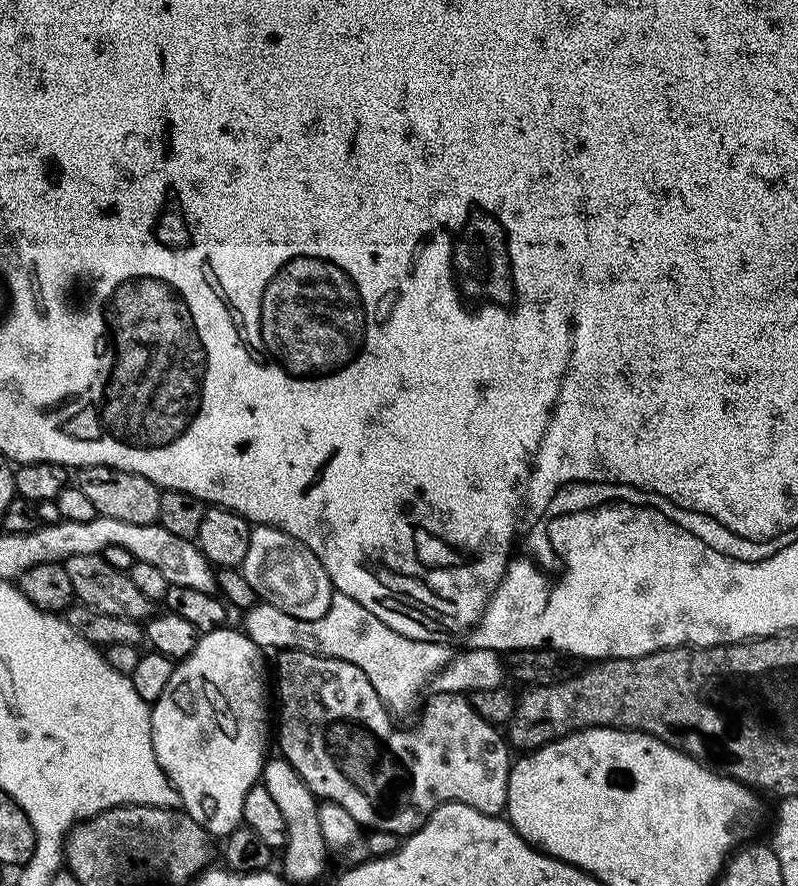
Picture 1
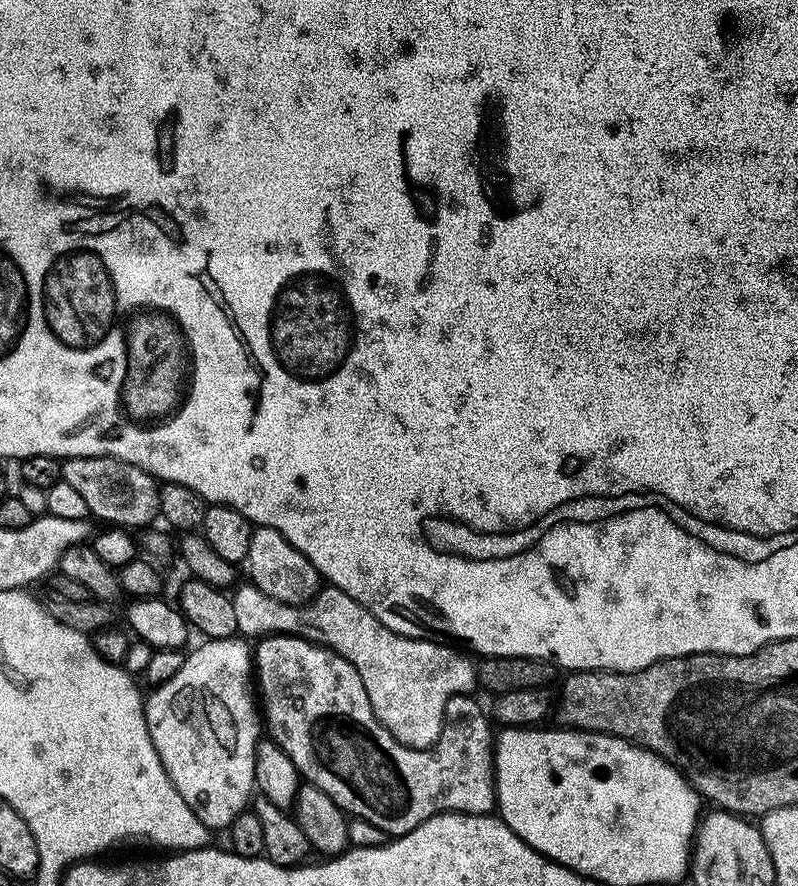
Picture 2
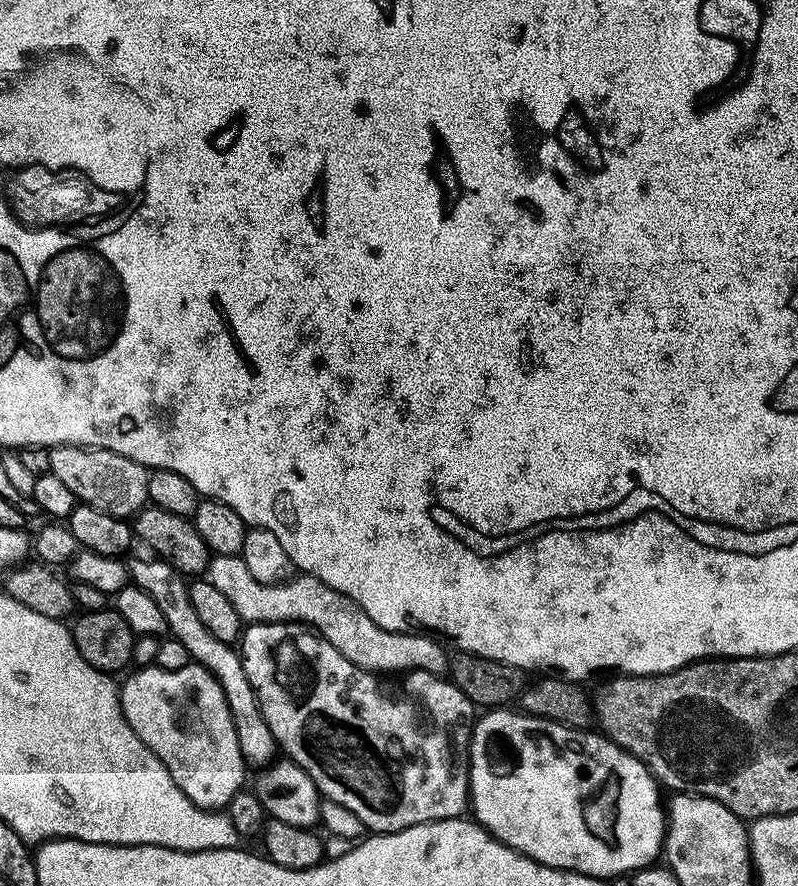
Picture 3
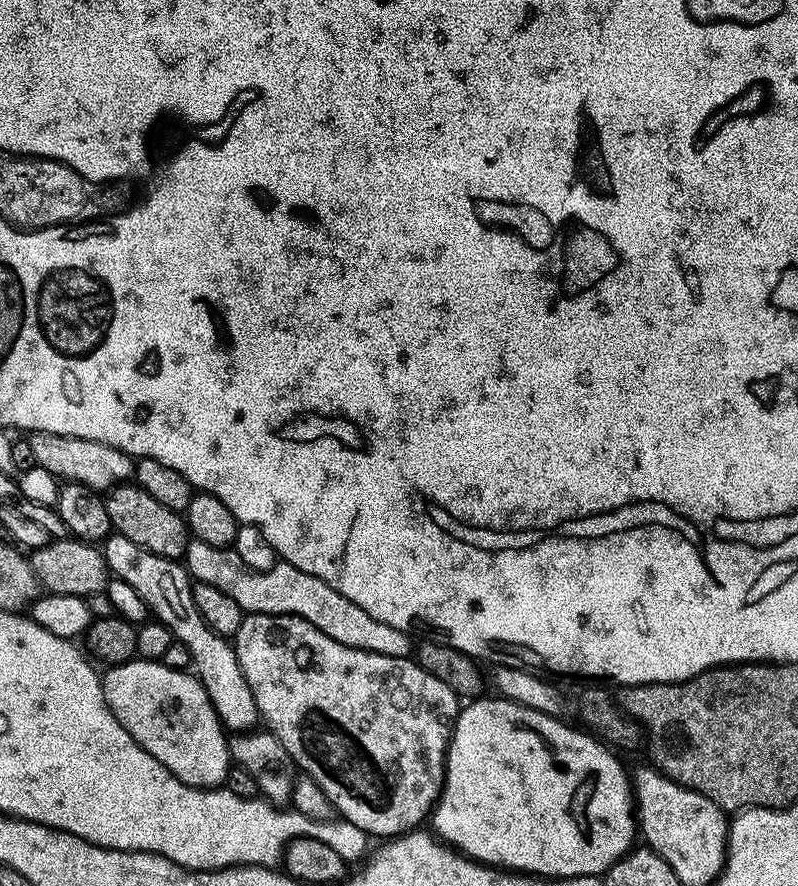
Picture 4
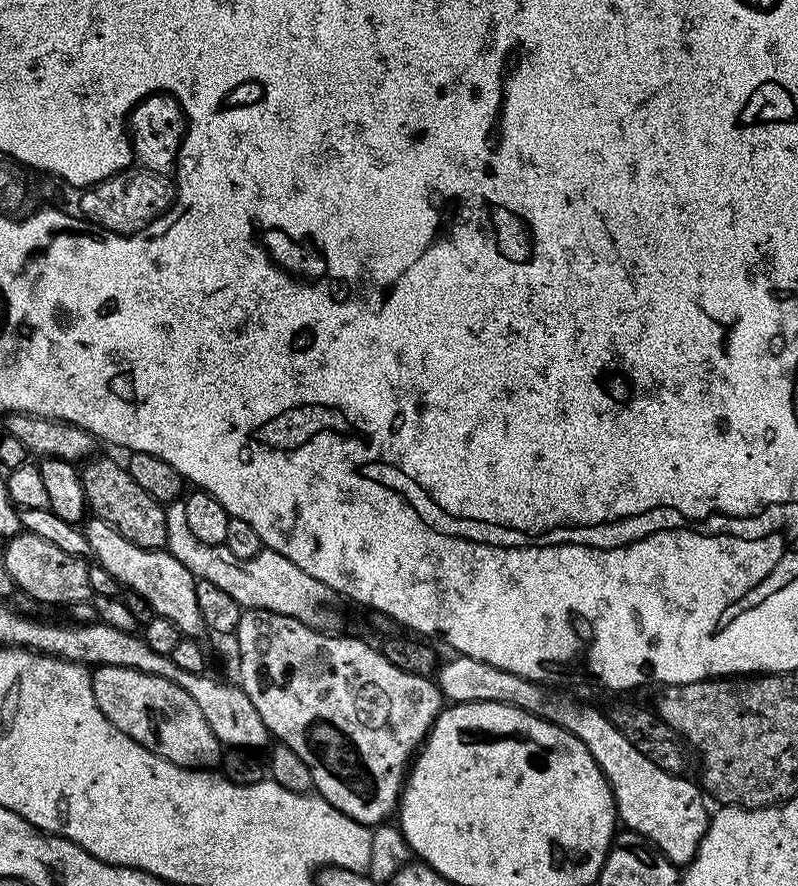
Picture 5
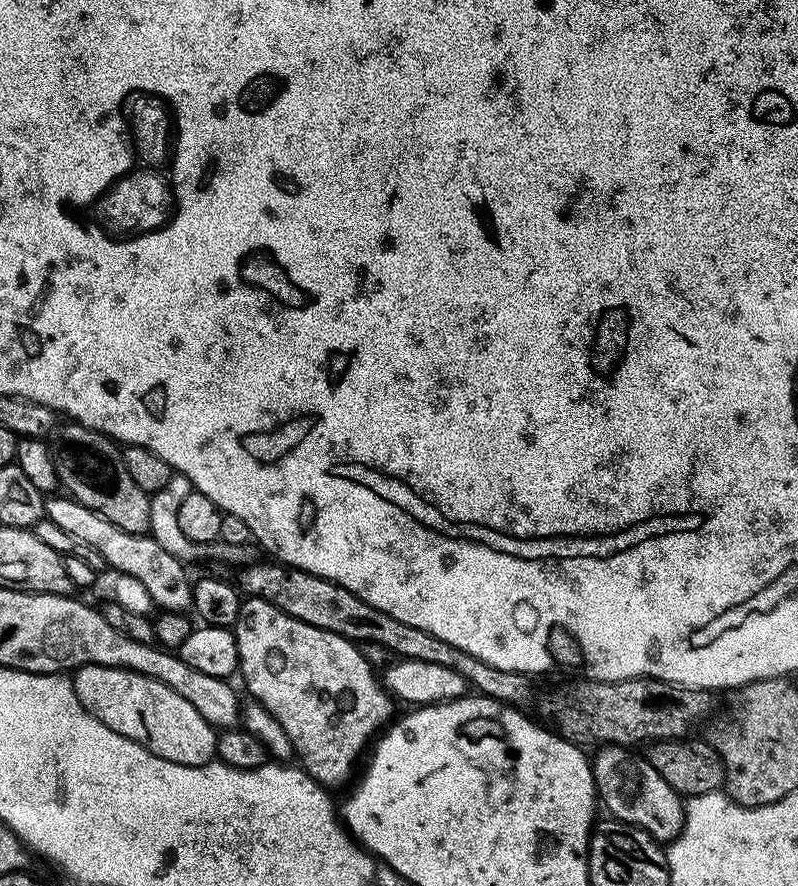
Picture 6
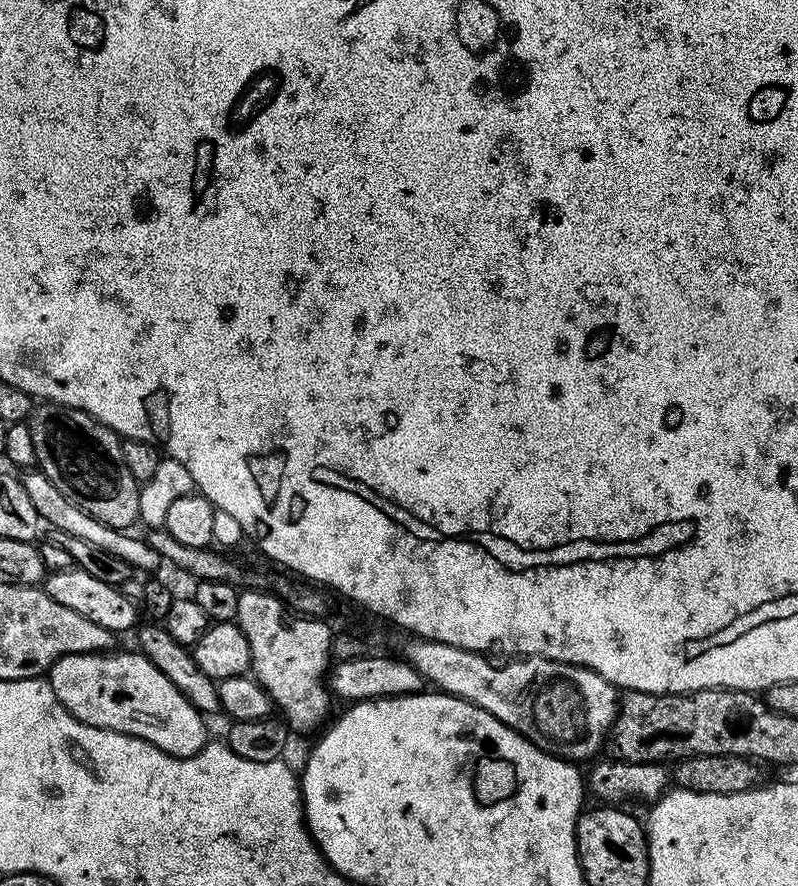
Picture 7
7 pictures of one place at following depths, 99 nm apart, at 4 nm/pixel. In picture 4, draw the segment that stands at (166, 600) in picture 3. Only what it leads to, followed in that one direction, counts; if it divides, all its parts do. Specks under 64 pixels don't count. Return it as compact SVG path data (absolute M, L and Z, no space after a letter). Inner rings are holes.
M115 534L103 541L102 551L109 573L115 579L134 586L134 590L142 594L149 613L159 623L165 624L172 631L174 639L186 646L186 650L190 650L191 671L202 682L225 729L234 734L255 729L261 723L261 718L254 702L254 694L250 690L250 682L246 682L246 674L242 674L242 666L238 666L235 647L225 637L210 630L206 622L202 622L202 614L198 614L198 606L194 606L194 581L189 576L187 567L180 560L150 554L150 550L134 546L130 538Z

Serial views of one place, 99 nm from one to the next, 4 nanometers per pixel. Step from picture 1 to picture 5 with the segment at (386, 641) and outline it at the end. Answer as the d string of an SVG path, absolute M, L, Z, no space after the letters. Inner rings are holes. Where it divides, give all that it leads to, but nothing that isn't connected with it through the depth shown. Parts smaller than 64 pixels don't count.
M183 499L173 500L165 507L166 514L166 551L197 580L211 582L219 586L223 592L230 594L234 602L247 610L270 610L274 614L282 614L302 622L306 626L316 628L319 632L335 633L340 624L340 616L331 608L334 593L330 586L318 582L318 578L310 578L306 570L294 566L290 558L277 552L261 550L254 558L234 558L225 544L210 546L206 542L198 542L186 523L186 506Z

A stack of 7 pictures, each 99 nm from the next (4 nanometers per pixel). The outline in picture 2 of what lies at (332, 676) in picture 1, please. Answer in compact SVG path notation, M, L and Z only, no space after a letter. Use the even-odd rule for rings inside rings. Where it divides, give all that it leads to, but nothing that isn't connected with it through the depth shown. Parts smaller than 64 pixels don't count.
M265 636L263 639L259 641L260 645L255 645L254 648L254 680L255 683L258 685L258 692L264 695L264 704L262 700L262 716L263 719L266 721L266 728L270 731L271 739L275 740L277 744L280 745L280 749L285 752L286 755L290 758L290 762L294 762L294 766L296 769L300 771L301 777L307 783L312 784L318 790L322 790L326 795L330 797L334 801L334 803L347 814L349 817L358 819L358 820L365 820L366 822L374 822L374 826L378 826L383 830L383 832L388 833L389 837L395 838L398 836L405 836L407 832L410 830L414 830L419 826L422 822L426 822L431 816L435 816L442 812L466 812L469 816L482 816L488 813L491 813L493 809L496 807L496 774L494 771L494 731L492 732L493 725L490 723L488 725L488 720L484 717L484 712L480 709L480 704L473 698L471 695L466 696L455 696L454 698L450 698L448 700L448 705L444 707L444 729L442 730L442 734L438 738L438 742L432 745L431 748L408 748L404 744L400 744L397 742L396 739L392 737L390 734L390 730L386 730L381 724L378 722L378 718L372 713L372 707L370 706L370 698L366 698L366 686L362 686L362 678L358 674L358 670L355 666L353 666L350 662L346 662L346 658L342 658L337 654L337 652L333 652L331 648L326 648L318 644L312 643L310 640L304 640L300 636Z

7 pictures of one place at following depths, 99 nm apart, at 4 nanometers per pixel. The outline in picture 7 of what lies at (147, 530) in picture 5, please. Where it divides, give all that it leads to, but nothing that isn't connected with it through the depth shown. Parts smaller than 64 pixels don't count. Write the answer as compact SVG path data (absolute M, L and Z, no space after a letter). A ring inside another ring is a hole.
M51 402L33 407L26 423L39 471L44 472L70 502L111 528L128 530L132 523L139 521L140 484L134 474L126 470L121 437L111 428L77 408Z

